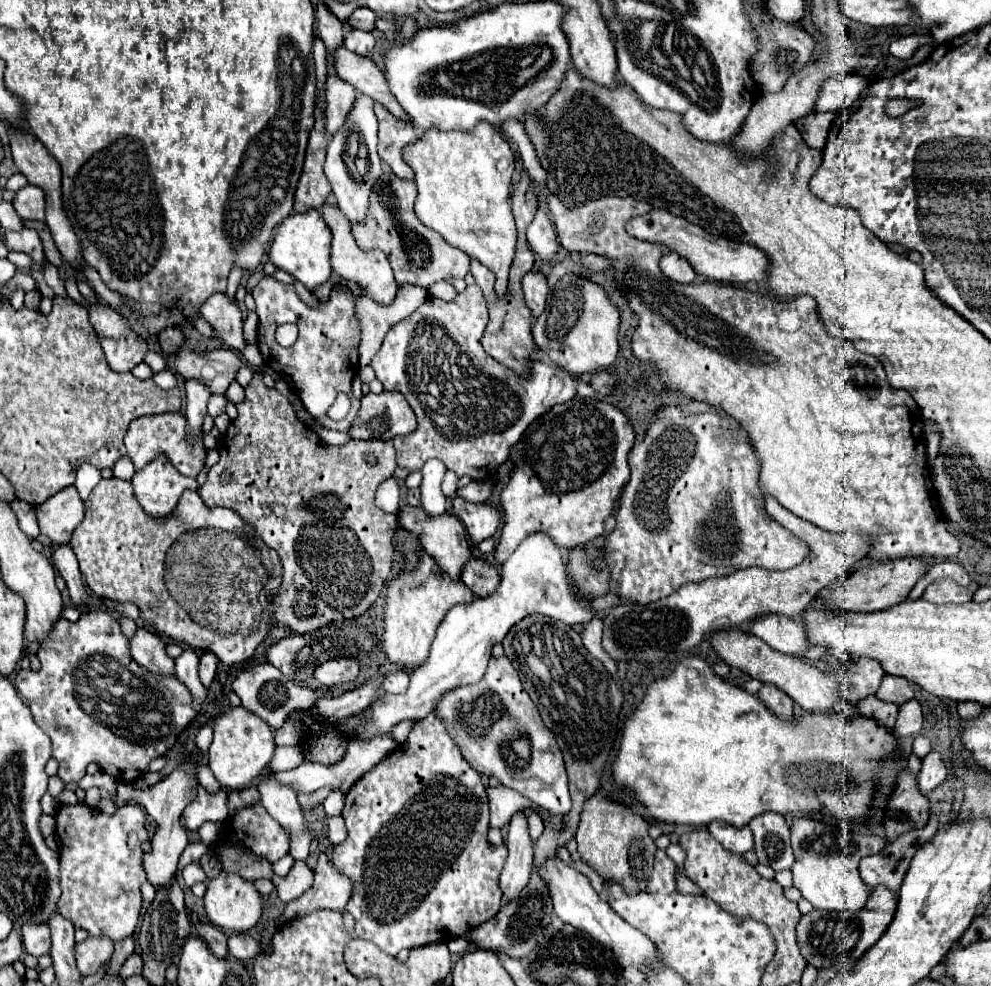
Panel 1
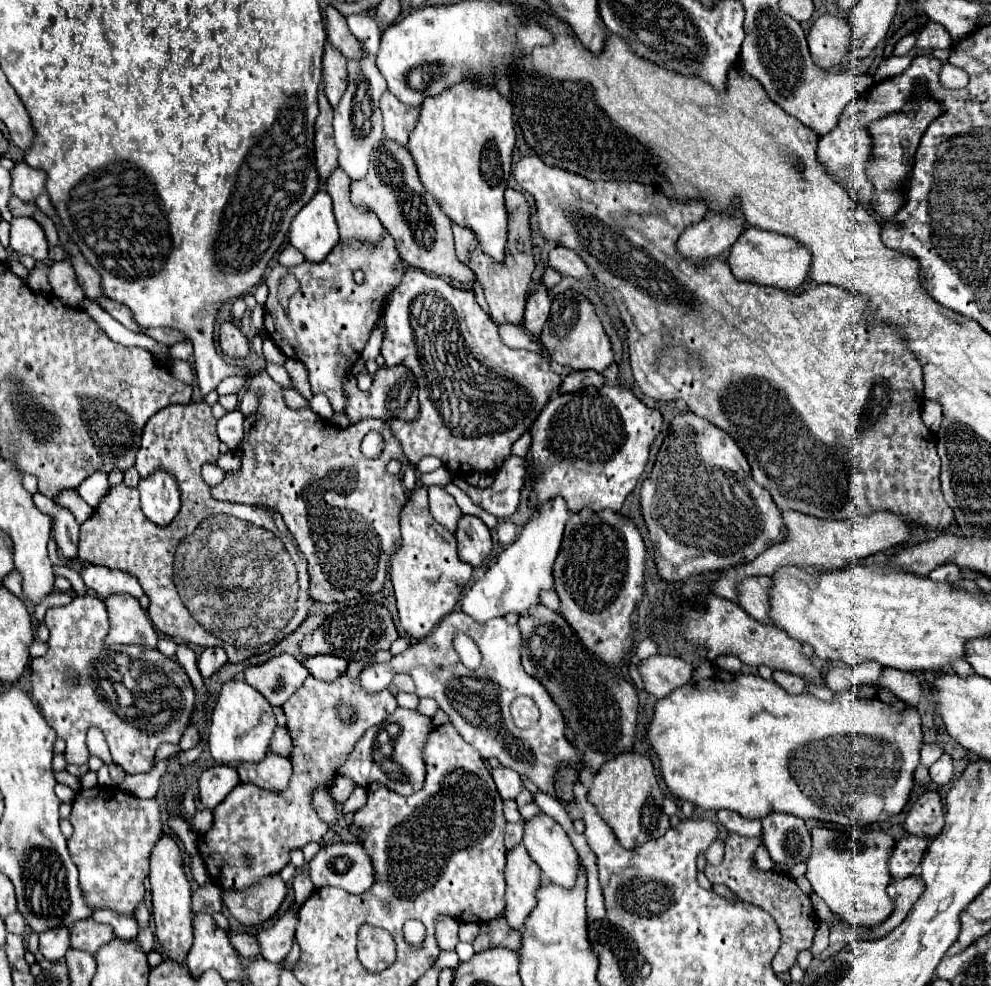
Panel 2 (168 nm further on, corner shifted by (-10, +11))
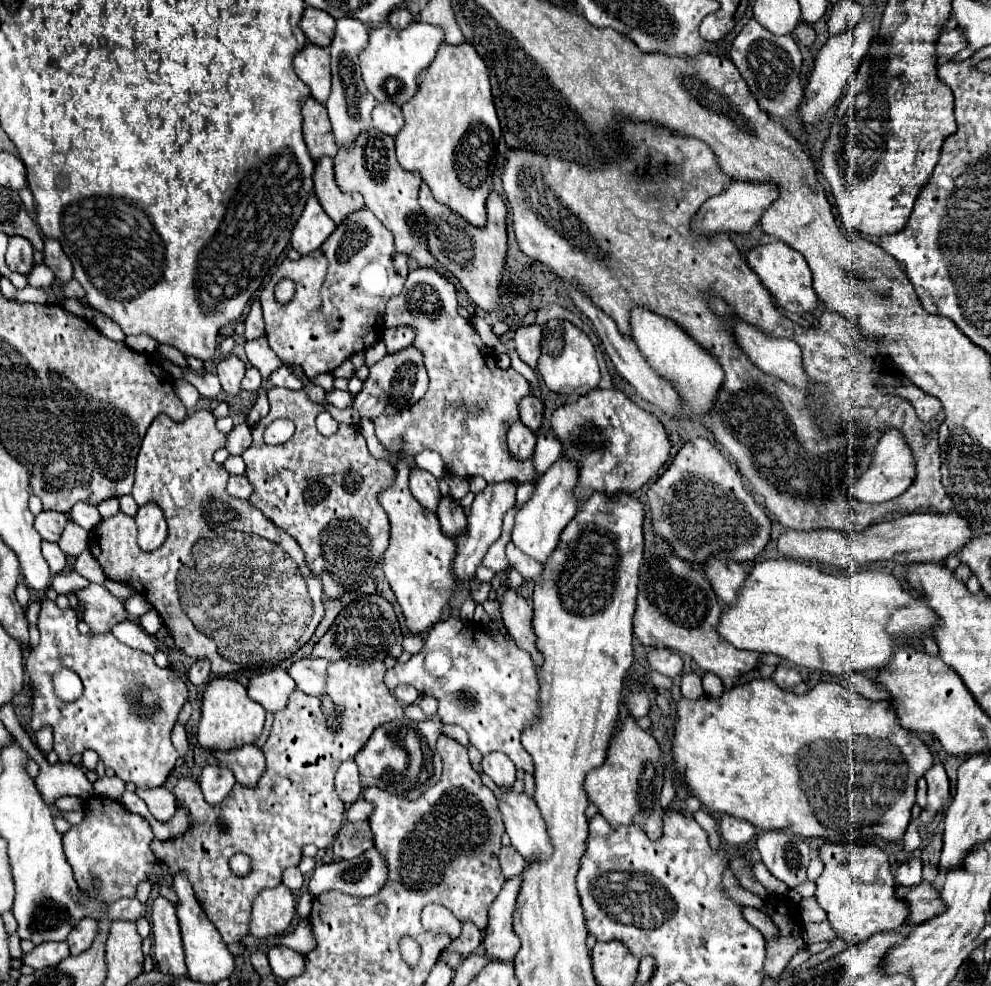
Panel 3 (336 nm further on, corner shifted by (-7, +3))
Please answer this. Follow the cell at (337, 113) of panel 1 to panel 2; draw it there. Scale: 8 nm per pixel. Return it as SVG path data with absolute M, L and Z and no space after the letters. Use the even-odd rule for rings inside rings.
M331 44L323 48L323 86L329 104L337 106L347 88L347 68L341 52L337 52Z

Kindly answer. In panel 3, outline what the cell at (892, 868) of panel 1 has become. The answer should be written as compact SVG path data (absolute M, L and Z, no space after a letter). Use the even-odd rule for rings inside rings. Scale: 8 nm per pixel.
M910 858L902 862L896 870L896 880L902 886L914 886L922 882L922 862L920 858Z

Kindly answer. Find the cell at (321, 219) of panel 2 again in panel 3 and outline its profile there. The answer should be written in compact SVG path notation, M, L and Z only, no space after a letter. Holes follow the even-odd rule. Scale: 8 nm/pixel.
M310 194L304 212L292 230L290 244L300 256L308 256L316 252L334 230L336 230L336 224L326 216L326 212L322 212L318 198Z

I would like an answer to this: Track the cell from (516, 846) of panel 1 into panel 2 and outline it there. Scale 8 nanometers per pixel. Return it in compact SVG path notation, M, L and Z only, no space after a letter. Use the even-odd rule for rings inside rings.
M519 844L507 854L505 866L505 920L513 930L521 930L525 918L535 908L535 890L541 882L541 870L533 864L525 846Z

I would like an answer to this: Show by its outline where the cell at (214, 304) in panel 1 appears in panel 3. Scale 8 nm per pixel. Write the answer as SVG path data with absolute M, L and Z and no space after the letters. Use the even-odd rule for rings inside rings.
M230 354L230 356L222 358L222 360L218 362L216 374L218 374L220 382L222 382L224 392L228 392L228 394L232 394L232 396L238 394L238 392L240 392L240 382L242 382L242 378L244 378L244 372L246 372L246 366L244 366L244 362L242 362L238 356Z

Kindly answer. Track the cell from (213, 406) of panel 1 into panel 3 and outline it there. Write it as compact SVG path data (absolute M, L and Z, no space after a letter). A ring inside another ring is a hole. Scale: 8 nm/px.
M248 368L246 370L246 376L242 380L242 390L246 392L256 392L260 388L260 382L262 382L262 376L256 368Z

